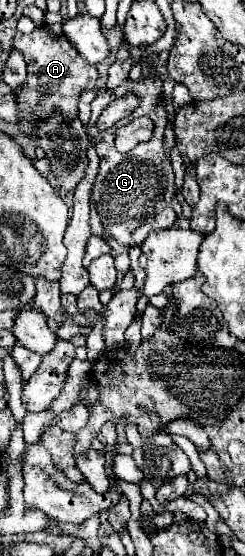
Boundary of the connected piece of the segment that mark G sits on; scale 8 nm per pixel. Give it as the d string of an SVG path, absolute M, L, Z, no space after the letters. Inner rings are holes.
M156 76L154 80L142 78L140 82L124 82L124 86L116 91L102 88L96 96L96 100L91 103L90 134L96 140L96 150L100 156L100 174L96 176L92 198L98 204L98 214L102 218L102 226L108 236L118 240L120 244L142 244L146 236L154 230L160 228L170 228L176 222L176 212L172 210L172 196L174 196L174 170L172 170L172 160L164 150L164 130L168 124L166 110L162 106L162 80ZM117 94L134 94L140 98L140 106L126 118L118 120L112 130L98 132L96 122L102 110L112 102ZM138 116L150 116L154 122L154 134L150 142L138 144L134 150L128 154L118 154L114 148L114 130L120 126L126 126ZM148 196L148 200L146 200Z

